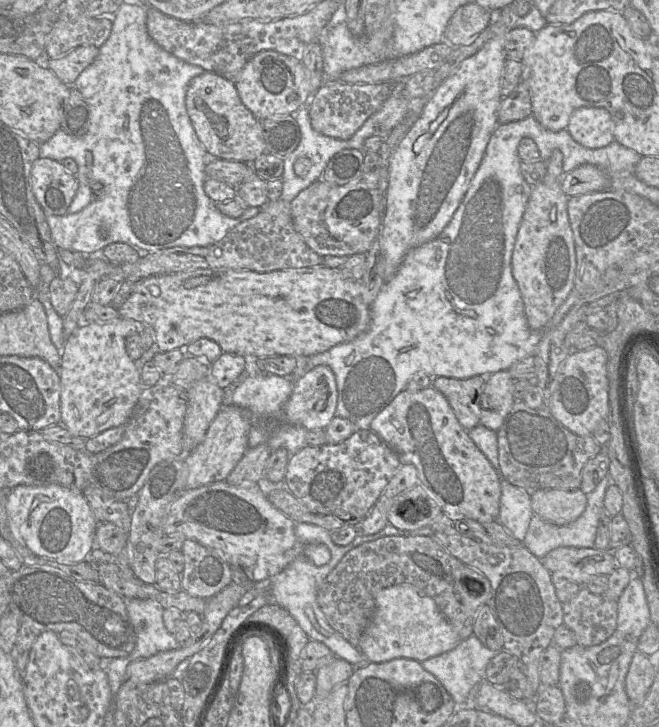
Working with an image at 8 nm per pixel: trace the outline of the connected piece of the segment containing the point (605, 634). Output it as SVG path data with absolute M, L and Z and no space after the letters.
M581 587L571 600L562 603L562 609L563 624L574 633L580 646L597 646L611 637L617 628L617 601L610 600L604 595L595 595L586 587Z

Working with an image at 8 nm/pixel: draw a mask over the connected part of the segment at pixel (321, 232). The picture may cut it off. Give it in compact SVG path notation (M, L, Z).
M362 178L343 186L319 179L302 190L290 207L296 231L313 251L321 256L351 256L366 253L378 238L386 194L379 189L379 183L367 183Z

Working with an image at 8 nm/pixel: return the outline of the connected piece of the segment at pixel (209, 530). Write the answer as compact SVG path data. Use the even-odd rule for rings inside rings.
M219 481L185 490L170 506L164 520L163 531L165 535L182 533L186 539L213 549L230 566L241 567L253 583L273 578L303 554L317 567L326 565L331 558L329 548L322 543L304 546L296 537L294 521L271 504L263 486L251 481L244 481L237 486Z

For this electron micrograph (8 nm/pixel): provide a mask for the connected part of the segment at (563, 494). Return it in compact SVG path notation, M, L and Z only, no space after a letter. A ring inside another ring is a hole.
M542 489L531 495L534 515L556 525L566 525L576 520L585 510L587 495L580 489Z

